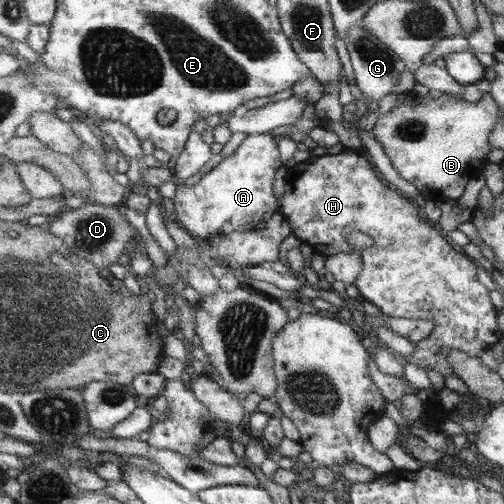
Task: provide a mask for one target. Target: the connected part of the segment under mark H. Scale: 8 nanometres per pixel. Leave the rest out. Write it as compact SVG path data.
M343 149L336 155L309 156L307 160L296 163L287 173L287 190L280 199L279 211L291 223L294 236L326 257L342 252L353 253L354 248L347 242L352 232L365 232L374 238L374 245L360 252L364 267L352 283L361 291L363 298L378 307L383 315L420 318L431 320L434 324L433 332L417 342L414 352L406 357L408 367L412 365L420 371L433 369L444 378L456 376L447 360L447 348L463 351L471 357L480 357L499 342L502 334L497 322L499 312L491 302L489 288L477 280L477 263L469 256L457 252L453 243L449 244L449 240L443 238L435 226L421 220L419 205L409 202L407 195L386 183L381 175L377 176L368 154Z

